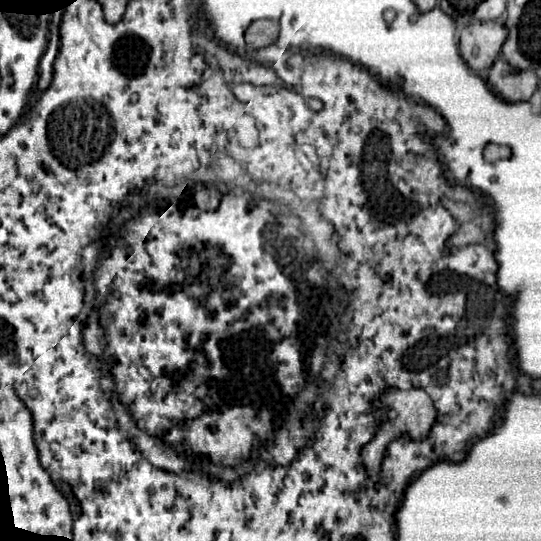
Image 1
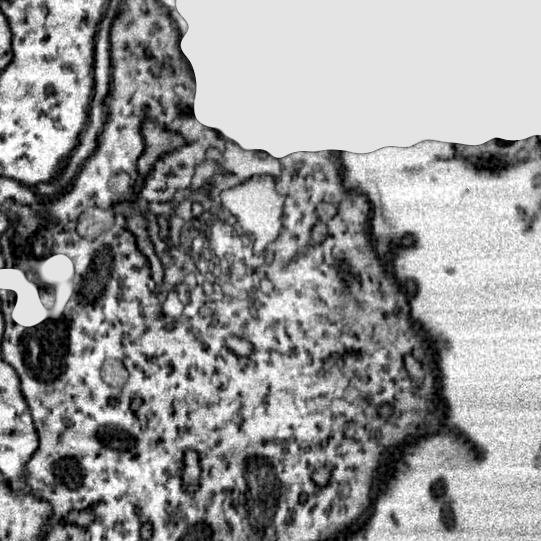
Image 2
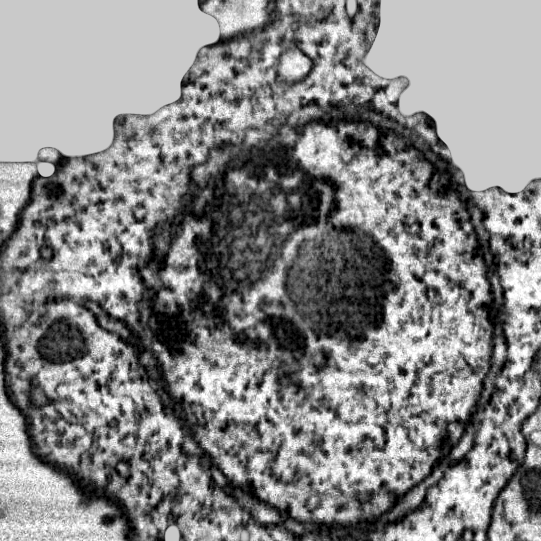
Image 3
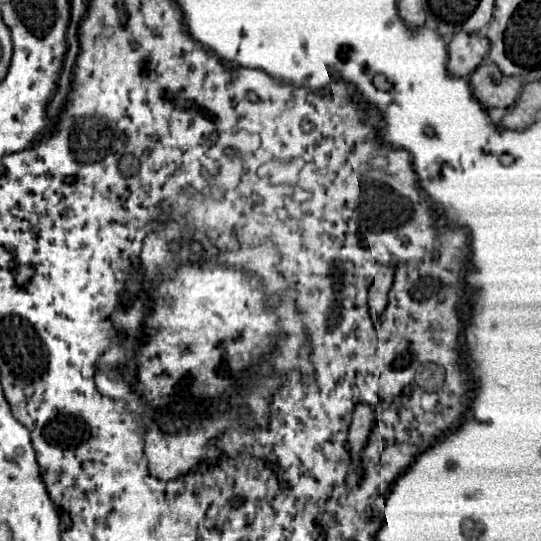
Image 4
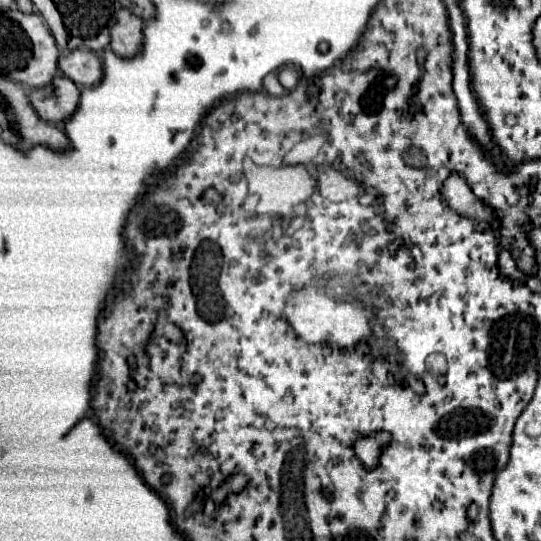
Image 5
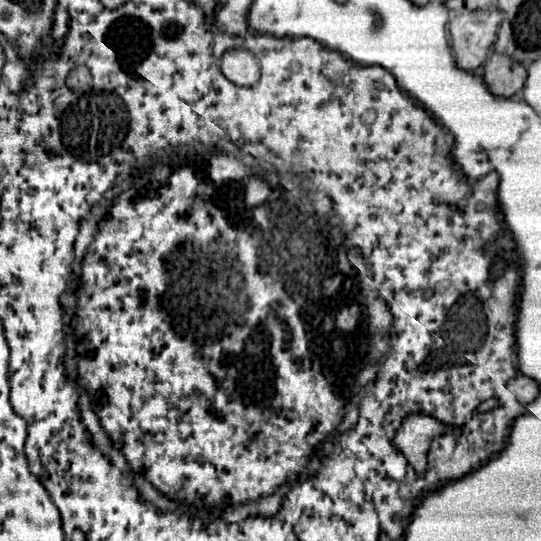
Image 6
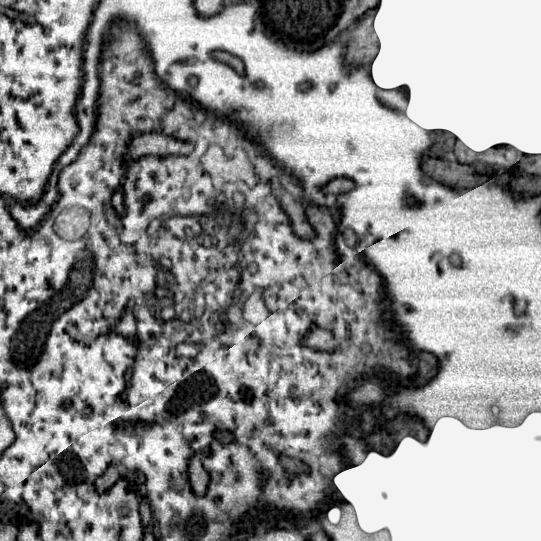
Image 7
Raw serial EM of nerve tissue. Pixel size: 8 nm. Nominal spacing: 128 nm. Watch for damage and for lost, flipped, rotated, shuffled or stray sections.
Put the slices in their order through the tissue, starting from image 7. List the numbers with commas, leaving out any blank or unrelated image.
7, 2, 5, 4, 1, 6, 3

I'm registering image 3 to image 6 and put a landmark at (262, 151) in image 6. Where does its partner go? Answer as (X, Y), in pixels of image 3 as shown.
(271, 157)

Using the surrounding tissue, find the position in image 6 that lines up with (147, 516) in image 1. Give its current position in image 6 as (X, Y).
(146, 531)

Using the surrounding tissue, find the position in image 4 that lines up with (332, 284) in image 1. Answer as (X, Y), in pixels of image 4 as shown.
(325, 302)

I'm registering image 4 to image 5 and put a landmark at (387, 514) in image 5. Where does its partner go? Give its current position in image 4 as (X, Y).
(154, 523)

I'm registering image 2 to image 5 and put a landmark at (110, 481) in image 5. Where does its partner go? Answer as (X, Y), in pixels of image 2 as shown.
(441, 489)

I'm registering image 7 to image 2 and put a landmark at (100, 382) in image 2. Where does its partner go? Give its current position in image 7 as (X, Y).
(78, 381)

